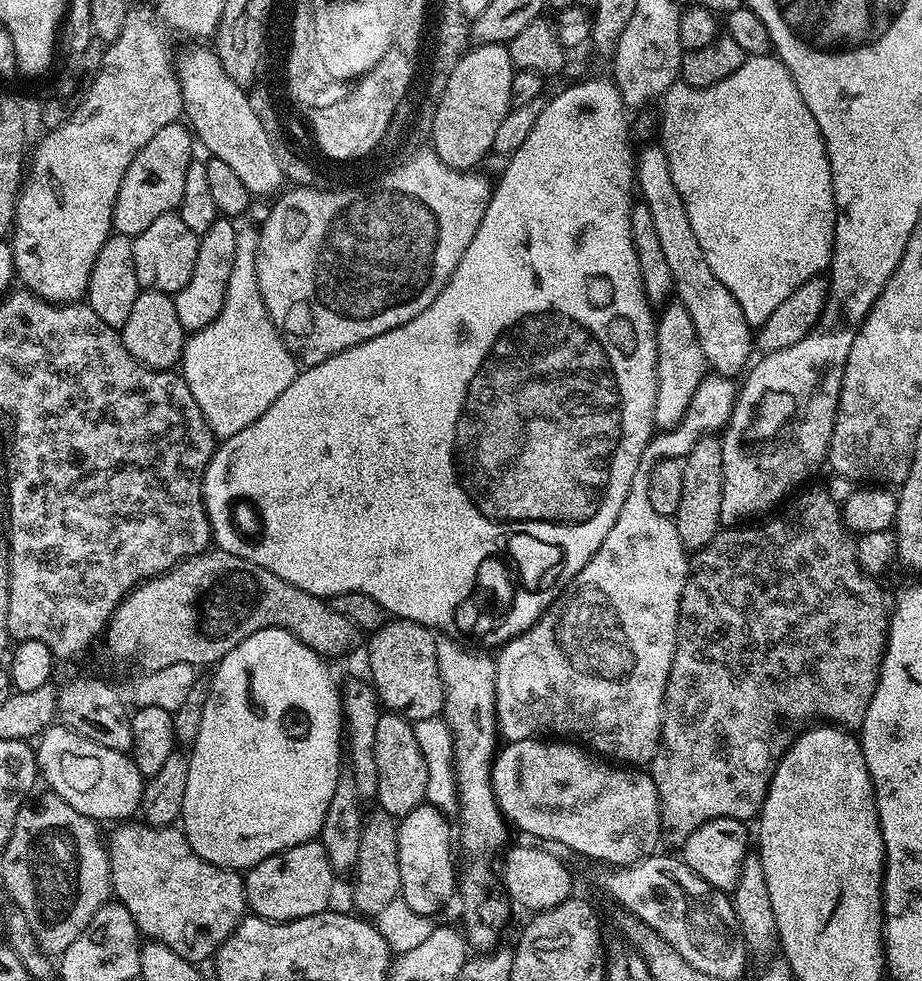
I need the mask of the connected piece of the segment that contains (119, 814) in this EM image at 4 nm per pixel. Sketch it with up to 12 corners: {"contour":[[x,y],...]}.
{"contour":[[53,723],[35,750],[43,783],[97,822],[141,811],[131,755]]}

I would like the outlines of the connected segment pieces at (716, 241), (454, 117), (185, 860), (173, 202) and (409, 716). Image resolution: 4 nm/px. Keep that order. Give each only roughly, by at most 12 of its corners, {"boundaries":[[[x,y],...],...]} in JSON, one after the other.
{"boundaries":[[[775,55],[675,82],[659,143],[759,326],[831,265],[836,203]],[[476,44],[435,101],[431,151],[472,170],[513,107],[506,44]],[[179,827],[107,837],[141,937],[195,964],[246,915],[244,876]],[[162,126],[130,162],[112,207],[136,237],[182,202],[194,136]],[[389,619],[371,633],[370,683],[413,722],[444,710],[433,629]]]}

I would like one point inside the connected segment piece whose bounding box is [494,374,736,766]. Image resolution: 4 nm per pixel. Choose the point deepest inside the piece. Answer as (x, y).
(594, 667)

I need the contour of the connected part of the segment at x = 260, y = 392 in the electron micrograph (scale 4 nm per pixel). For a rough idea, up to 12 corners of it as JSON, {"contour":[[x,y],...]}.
{"contour":[[255,227],[236,233],[218,318],[182,375],[213,436],[258,422],[294,382],[258,286]]}

